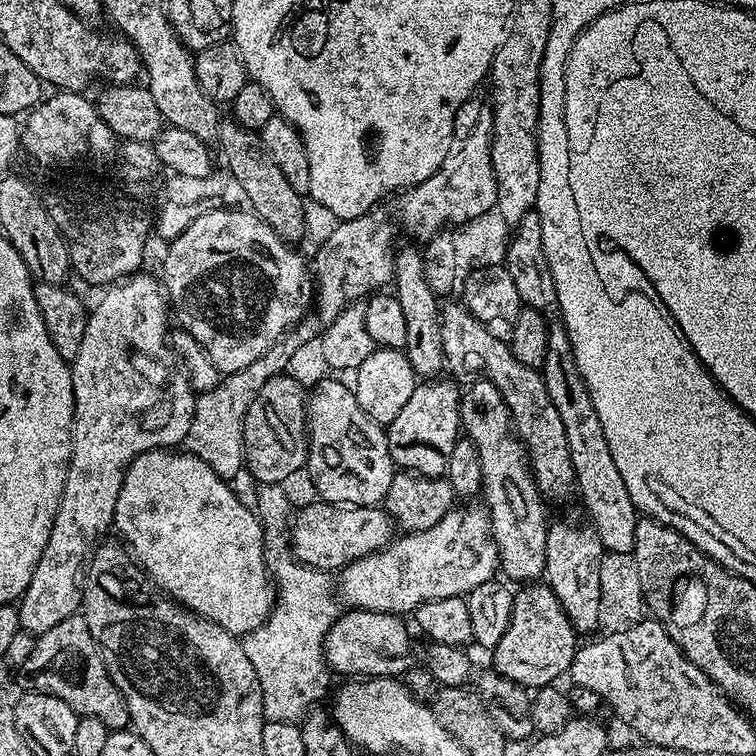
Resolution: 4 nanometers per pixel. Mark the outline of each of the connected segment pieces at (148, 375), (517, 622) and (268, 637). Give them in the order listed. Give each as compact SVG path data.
M133 274L109 287L108 292L88 314L86 334L76 359L71 361L72 389L72 453L68 459L68 473L62 490L56 517L52 520L50 538L38 566L34 566L30 586L26 586L18 601L19 627L33 638L58 626L66 618L77 615L82 608L82 569L86 564L88 544L84 541L84 527L95 516L107 517L124 481L124 471L135 456L143 452L168 450L183 445L192 421L194 393L179 371L168 365L170 356L170 309L155 275Z
M528 582L517 588L512 598L511 624L490 652L491 667L498 675L529 690L555 685L556 679L560 675L563 677L572 664L578 647L578 634L547 584Z
M256 484L256 504L254 503L254 511L260 517L260 523L264 525L264 550L266 553L266 567L270 573L270 579L274 585L274 603L272 605L272 612L264 620L262 626L258 626L247 636L243 637L242 643L244 646L244 653L246 658L250 658L250 666L254 666L254 674L258 674L258 682L262 686L262 702L264 703L264 718L265 721L273 720L274 722L300 722L309 712L317 707L316 704L324 696L324 691L328 688L328 676L330 677L330 669L324 663L324 639L330 630L330 626L337 618L340 617L342 605L338 599L337 593L334 591L334 580L332 580L327 571L318 568L308 568L306 565L300 563L295 556L292 555L290 549L290 525L294 519L294 507L288 501L288 496L283 491L285 490L279 484Z

